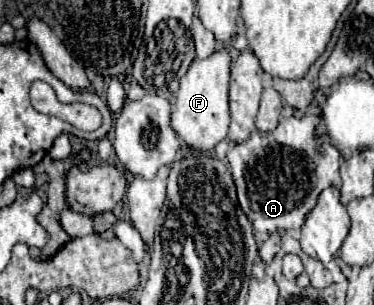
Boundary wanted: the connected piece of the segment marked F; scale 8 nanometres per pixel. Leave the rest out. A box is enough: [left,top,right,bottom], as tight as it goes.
[172,49,230,151]

